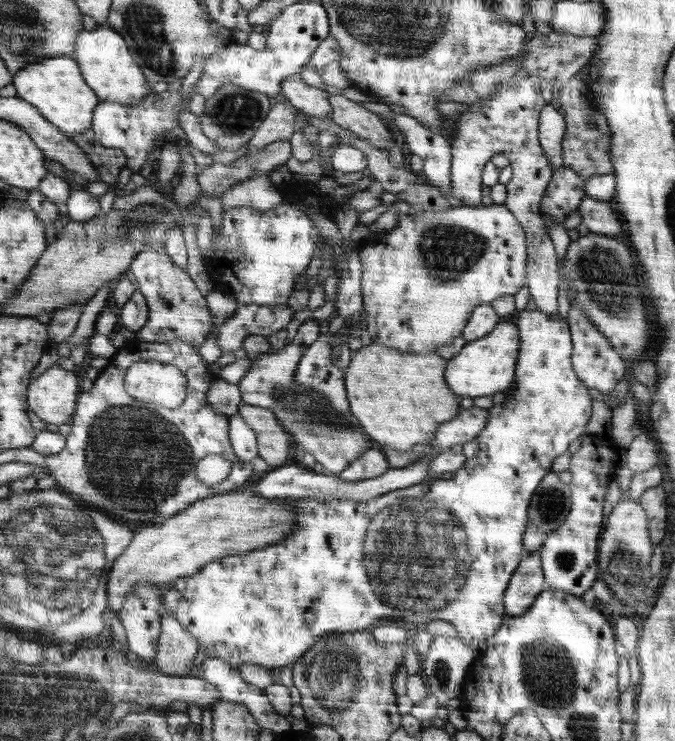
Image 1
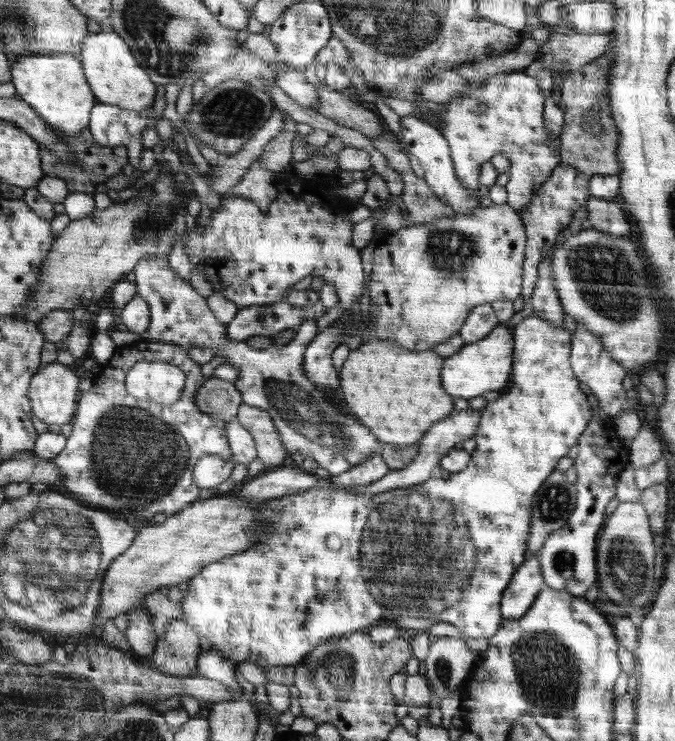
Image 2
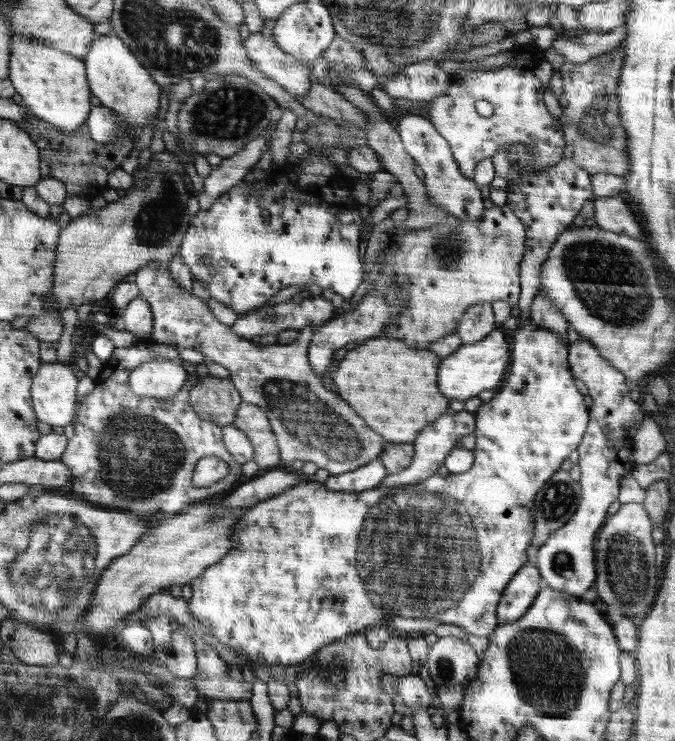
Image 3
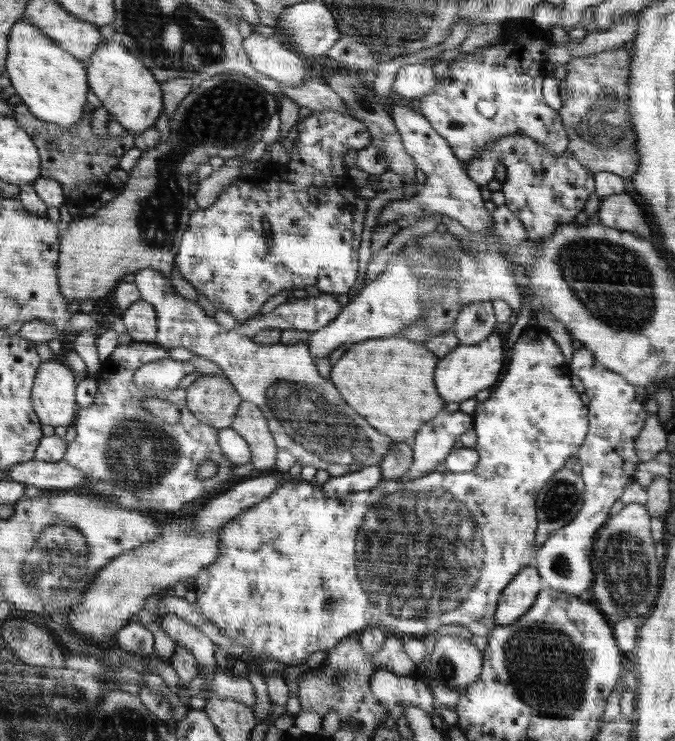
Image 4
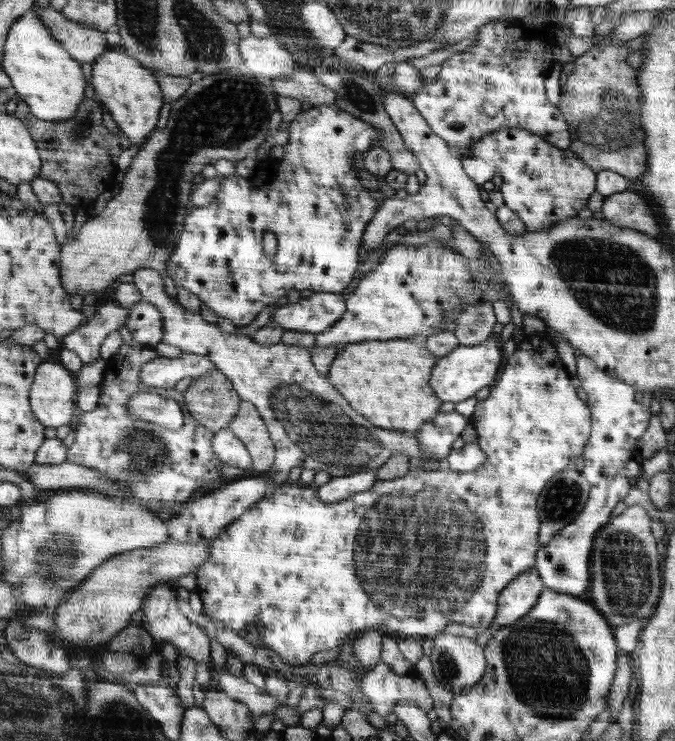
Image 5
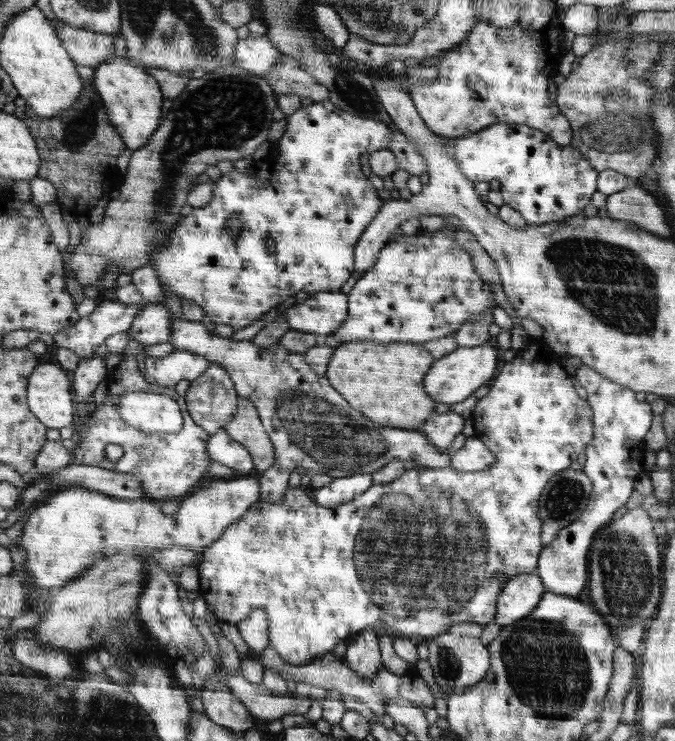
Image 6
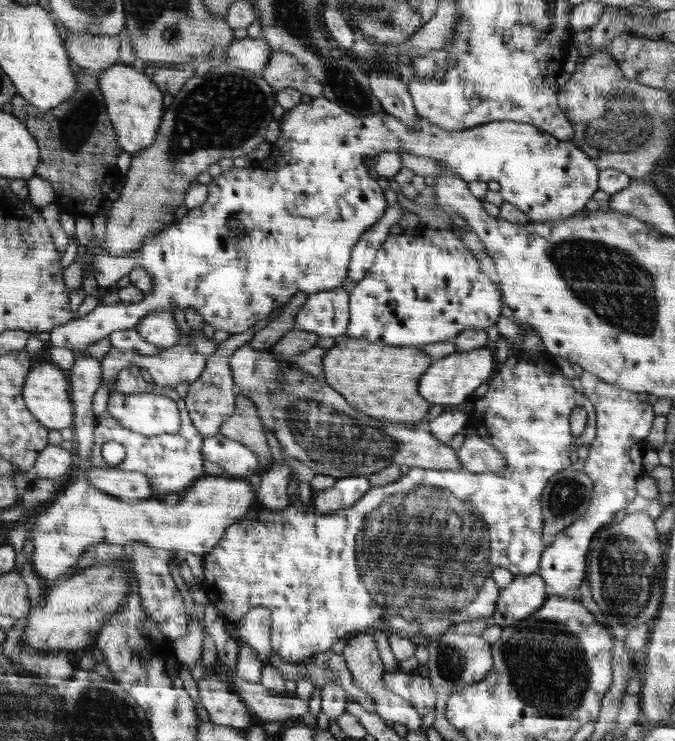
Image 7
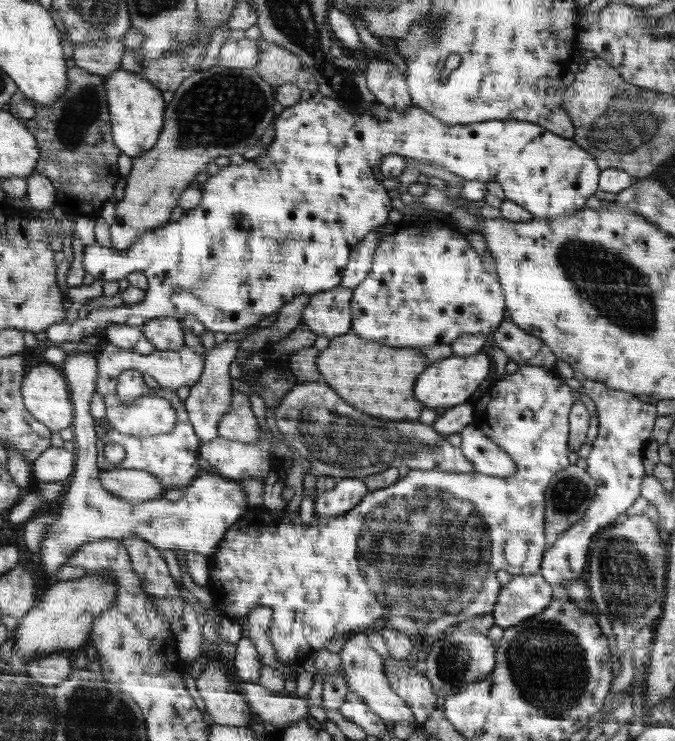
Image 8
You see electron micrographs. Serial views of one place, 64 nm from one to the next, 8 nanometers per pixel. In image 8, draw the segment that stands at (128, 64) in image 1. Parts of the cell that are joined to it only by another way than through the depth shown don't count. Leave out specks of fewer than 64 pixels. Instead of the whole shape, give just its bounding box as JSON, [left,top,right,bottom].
[106,67,164,158]

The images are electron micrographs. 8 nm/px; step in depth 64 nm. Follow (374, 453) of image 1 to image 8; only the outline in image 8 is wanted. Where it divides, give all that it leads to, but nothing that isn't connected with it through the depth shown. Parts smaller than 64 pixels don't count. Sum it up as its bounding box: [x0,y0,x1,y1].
[314,478,369,519]

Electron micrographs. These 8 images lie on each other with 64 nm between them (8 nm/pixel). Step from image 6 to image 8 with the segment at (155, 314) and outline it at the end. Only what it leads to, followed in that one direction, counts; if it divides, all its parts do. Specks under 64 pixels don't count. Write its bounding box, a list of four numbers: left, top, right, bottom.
[141,316,184,351]

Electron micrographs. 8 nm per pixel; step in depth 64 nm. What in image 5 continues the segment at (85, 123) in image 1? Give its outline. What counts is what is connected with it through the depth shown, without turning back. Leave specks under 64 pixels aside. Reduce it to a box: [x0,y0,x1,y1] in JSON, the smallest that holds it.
[2,10,86,120]

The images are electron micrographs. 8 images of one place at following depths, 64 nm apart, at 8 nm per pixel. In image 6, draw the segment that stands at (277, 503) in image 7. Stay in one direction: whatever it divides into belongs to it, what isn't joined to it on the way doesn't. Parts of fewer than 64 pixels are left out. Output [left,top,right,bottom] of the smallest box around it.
[170,312,452,503]

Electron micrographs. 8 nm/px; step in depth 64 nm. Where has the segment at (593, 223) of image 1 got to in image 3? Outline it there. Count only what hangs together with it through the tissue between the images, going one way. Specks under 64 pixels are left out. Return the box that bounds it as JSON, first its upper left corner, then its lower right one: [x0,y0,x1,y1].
[594,195,644,241]

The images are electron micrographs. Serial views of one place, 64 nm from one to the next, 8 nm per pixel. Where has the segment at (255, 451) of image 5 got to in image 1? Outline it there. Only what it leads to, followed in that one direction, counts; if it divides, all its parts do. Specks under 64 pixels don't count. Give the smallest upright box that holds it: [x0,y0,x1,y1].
[238,404,290,469]

